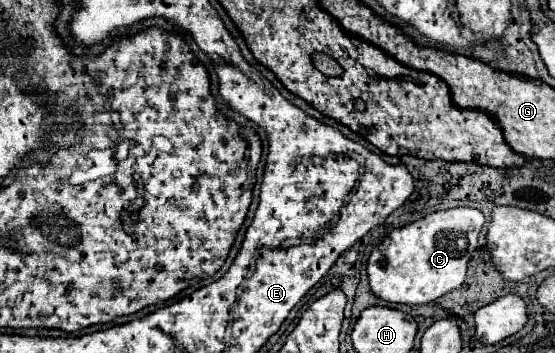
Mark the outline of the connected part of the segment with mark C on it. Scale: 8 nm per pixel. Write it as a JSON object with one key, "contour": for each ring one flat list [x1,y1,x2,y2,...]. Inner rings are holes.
{"contour":[[455,207,435,211,411,225,393,229,389,233,387,247,383,251,375,249,367,261,367,275,373,295,389,303,425,305,461,287,467,263,479,247,477,237,483,221,485,217,479,209]]}

